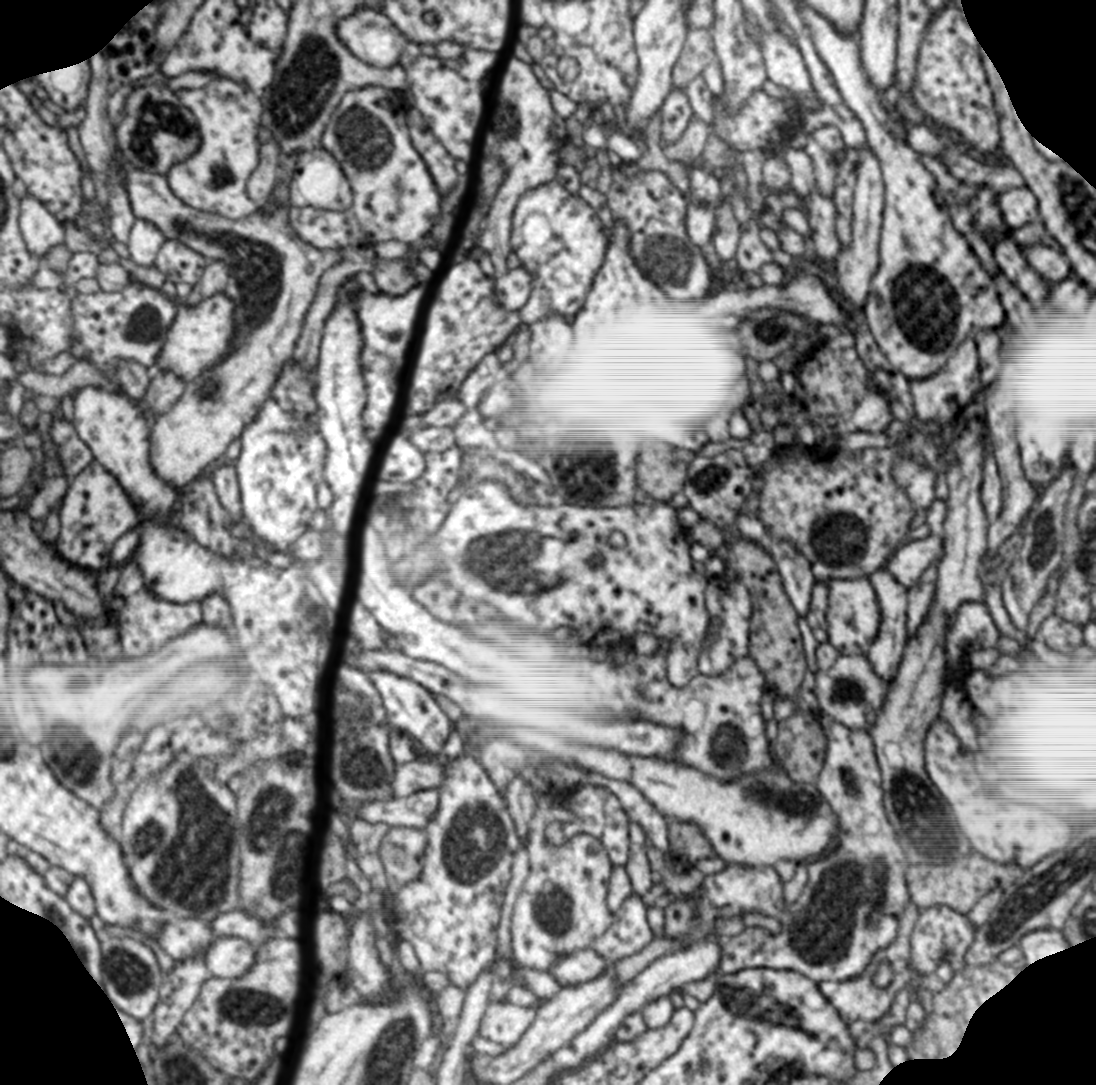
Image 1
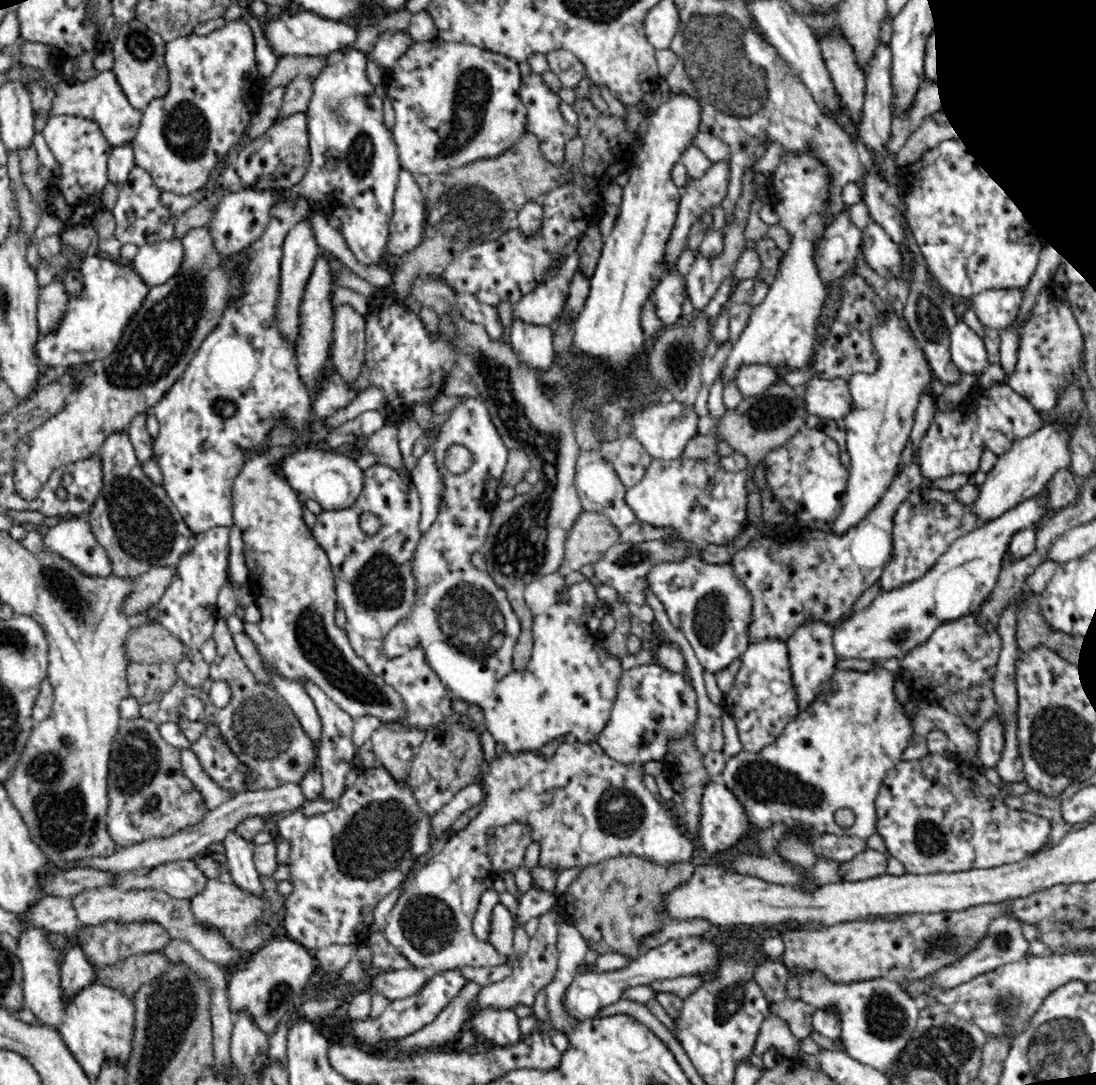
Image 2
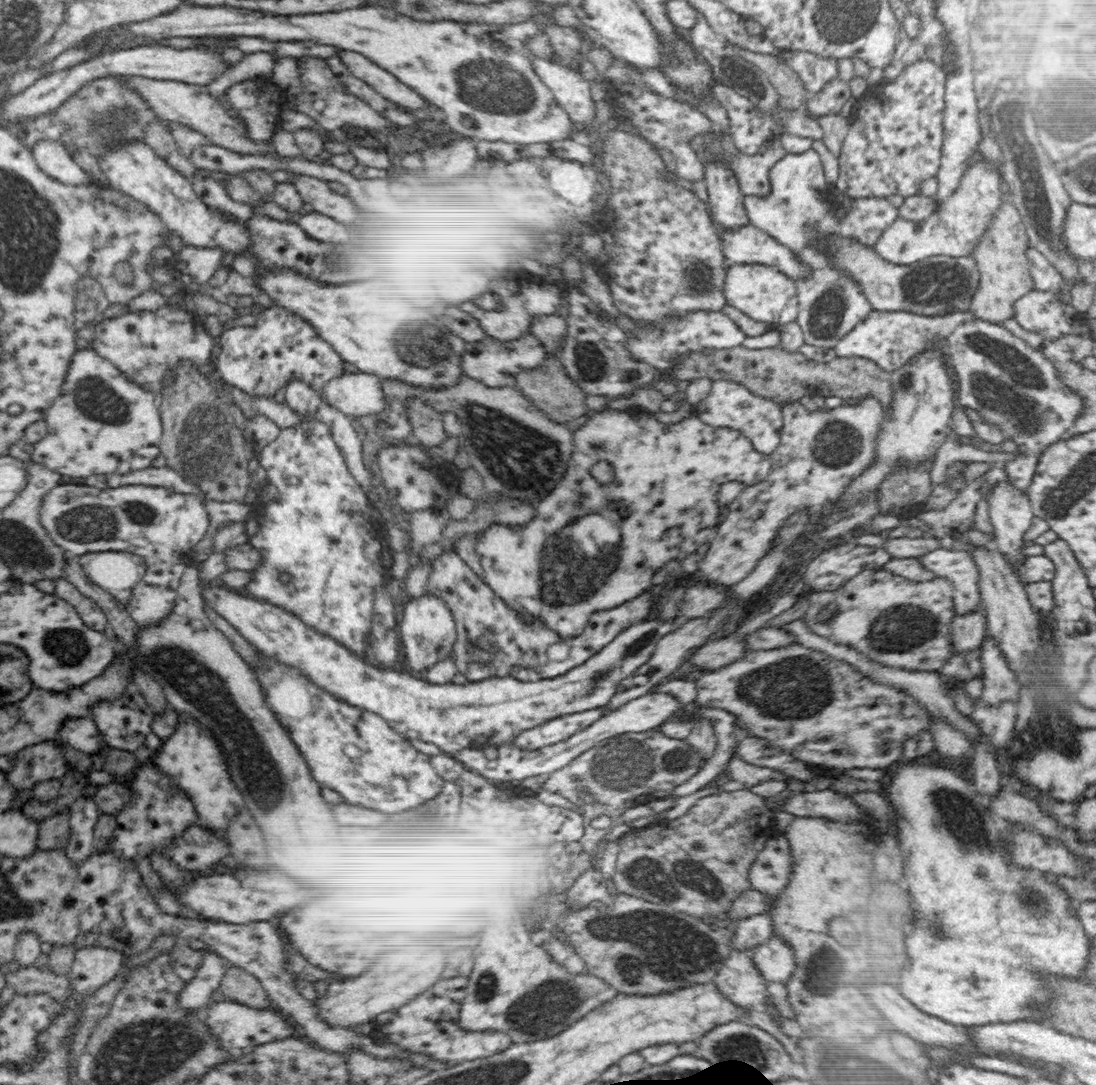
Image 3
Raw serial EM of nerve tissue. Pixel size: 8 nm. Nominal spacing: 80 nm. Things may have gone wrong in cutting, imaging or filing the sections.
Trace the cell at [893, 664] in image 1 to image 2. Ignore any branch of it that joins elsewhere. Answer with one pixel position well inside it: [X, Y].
[810, 652]

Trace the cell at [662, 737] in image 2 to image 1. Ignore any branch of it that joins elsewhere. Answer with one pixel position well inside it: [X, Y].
[730, 601]

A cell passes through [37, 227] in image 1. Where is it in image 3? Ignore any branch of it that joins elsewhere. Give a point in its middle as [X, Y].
[12, 833]

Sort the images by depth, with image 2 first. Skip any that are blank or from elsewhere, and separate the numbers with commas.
2, 3, 1

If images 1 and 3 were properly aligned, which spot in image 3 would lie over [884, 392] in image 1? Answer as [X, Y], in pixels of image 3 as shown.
[558, 166]

